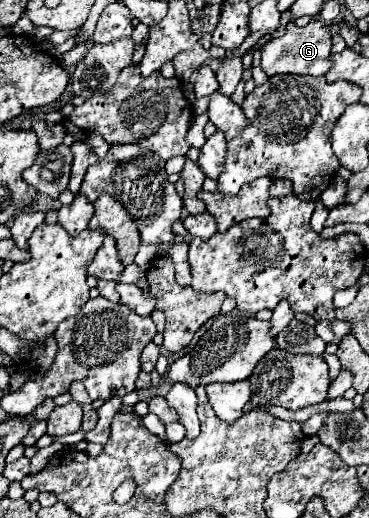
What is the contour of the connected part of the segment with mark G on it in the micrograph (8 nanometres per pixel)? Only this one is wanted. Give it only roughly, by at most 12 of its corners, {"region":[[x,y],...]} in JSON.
{"region":[[314,19],[294,21],[262,45],[262,69],[326,75],[332,35]]}

